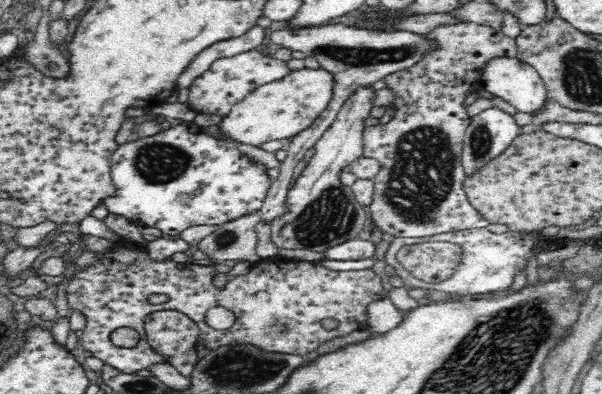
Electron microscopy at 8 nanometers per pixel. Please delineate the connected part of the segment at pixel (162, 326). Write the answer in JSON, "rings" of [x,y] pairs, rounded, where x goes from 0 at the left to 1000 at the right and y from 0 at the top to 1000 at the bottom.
{"rings":[[[291,787],[249,794],[239,817],[246,873],[281,909],[281,921],[306,954],[316,954],[327,921],[322,873],[332,838],[316,805]]]}

